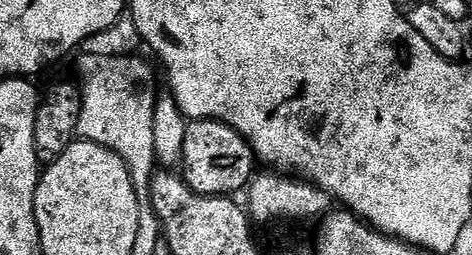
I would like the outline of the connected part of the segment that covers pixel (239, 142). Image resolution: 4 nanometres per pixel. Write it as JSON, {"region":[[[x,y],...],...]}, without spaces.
{"region":[[[192,120],[184,134],[184,154],[180,165],[186,185],[201,196],[233,197],[249,185],[255,175],[256,157],[250,143],[232,126],[219,120]]]}

